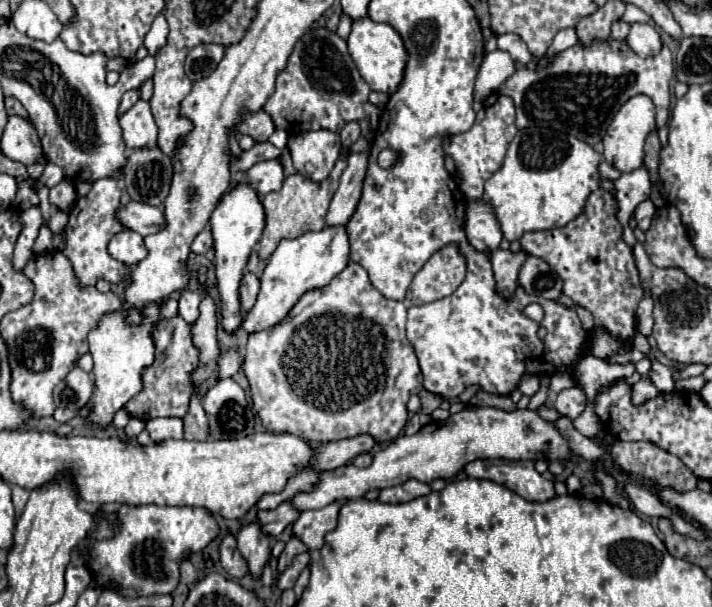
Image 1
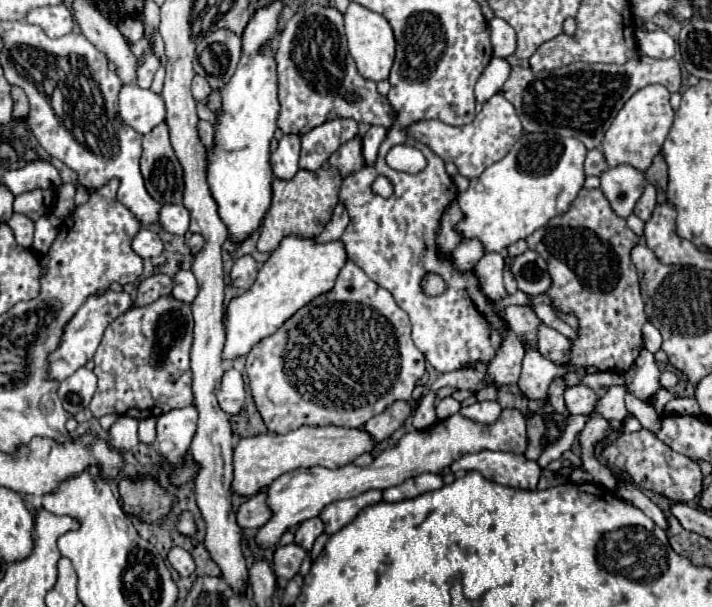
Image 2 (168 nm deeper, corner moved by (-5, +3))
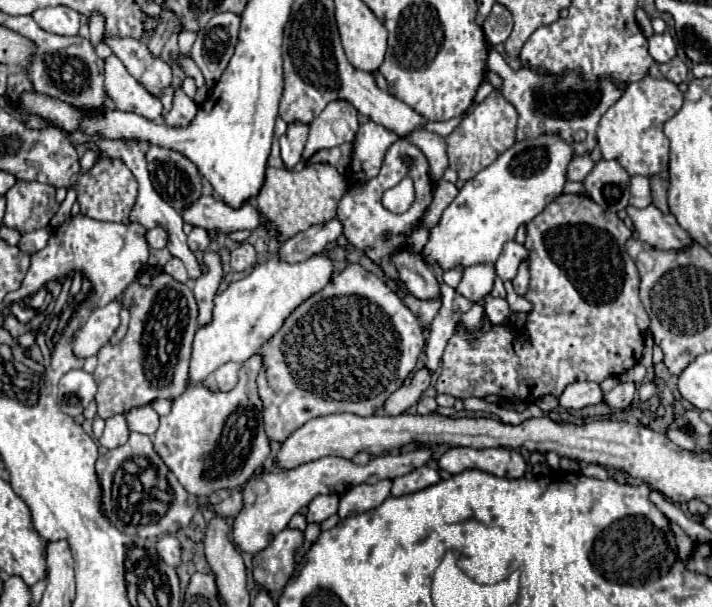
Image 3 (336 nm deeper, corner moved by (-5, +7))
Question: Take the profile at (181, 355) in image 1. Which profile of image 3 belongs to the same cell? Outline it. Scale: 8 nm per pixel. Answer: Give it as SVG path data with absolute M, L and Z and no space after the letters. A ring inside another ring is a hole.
M166 272L152 276L148 286L140 284L140 280L136 278L124 290L122 306L128 308L128 312L130 312L128 332L120 344L116 344L116 346L106 344L98 352L98 366L94 370L94 380L98 384L98 394L96 394L98 416L104 420L108 420L110 416L116 416L116 414L124 414L130 408L150 404L156 398L174 400L190 384L188 382L188 362L190 362L190 354L192 354L192 340L194 340L196 328L198 328L198 306L196 306L192 288L188 284L180 284L178 280L172 280L172 276L168 276ZM146 320L148 320L148 338L142 338Z

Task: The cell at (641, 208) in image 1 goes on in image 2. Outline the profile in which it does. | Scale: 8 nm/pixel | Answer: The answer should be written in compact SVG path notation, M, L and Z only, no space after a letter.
M648 184L646 190L644 190L644 194L642 194L642 198L636 202L634 214L646 222L652 216L654 208L656 208L656 188L652 184Z

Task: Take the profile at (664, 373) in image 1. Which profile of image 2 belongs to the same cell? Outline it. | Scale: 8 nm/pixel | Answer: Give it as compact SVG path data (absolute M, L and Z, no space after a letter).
M642 348L636 362L626 372L626 382L628 382L628 388L638 398L648 398L660 390L660 374L662 374L662 370L658 368L654 354L650 350Z

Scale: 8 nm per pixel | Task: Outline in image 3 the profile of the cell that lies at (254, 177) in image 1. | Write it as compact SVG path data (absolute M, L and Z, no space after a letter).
M290 124L288 130L280 136L280 156L288 168L296 166L302 158L302 150L308 138L308 124Z

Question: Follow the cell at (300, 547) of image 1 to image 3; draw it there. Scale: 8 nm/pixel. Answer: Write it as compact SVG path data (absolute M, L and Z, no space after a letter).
M320 494L320 496L316 496L310 502L308 512L306 512L308 522L324 522L328 516L338 512L338 502L340 502L338 494Z

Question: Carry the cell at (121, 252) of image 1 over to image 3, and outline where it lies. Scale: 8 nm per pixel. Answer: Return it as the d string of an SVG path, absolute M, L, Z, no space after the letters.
M152 228L152 230L148 230L146 238L148 238L150 248L154 248L154 250L164 248L164 246L166 246L166 242L168 242L168 234L166 234L162 228Z

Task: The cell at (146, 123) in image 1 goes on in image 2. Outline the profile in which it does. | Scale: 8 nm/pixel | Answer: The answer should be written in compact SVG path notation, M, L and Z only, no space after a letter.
M124 84L120 90L120 116L138 134L148 134L164 122L164 100L152 90Z

